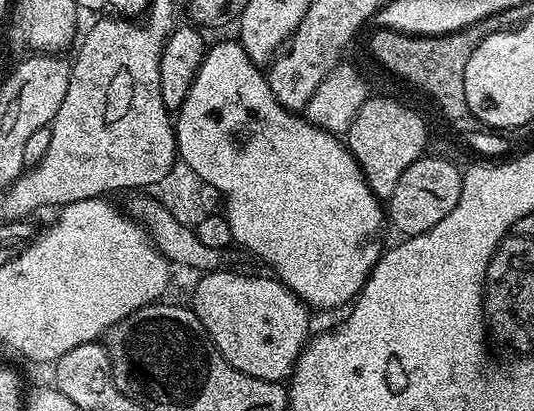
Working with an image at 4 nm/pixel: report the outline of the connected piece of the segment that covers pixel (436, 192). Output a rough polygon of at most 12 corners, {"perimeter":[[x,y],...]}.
{"perimeter":[[422,156],[399,176],[387,218],[422,234],[459,204],[463,170]]}

